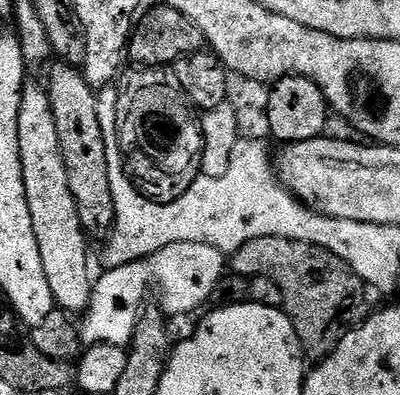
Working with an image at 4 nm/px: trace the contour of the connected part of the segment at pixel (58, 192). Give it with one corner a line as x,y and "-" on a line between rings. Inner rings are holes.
25,81
18,108
18,148
22,160
22,184
26,188
26,204
30,208
30,224
34,228
34,240
38,240
38,256
42,256
42,272
46,272
46,284
50,284
52,301
65,312
83,312
88,309
92,295
92,282
88,278
89,235
84,233
78,208
74,204
74,192
70,192
70,180
66,180
66,164
62,164
62,148
58,144
58,127
54,125
54,112
50,108
50,96
43,85

